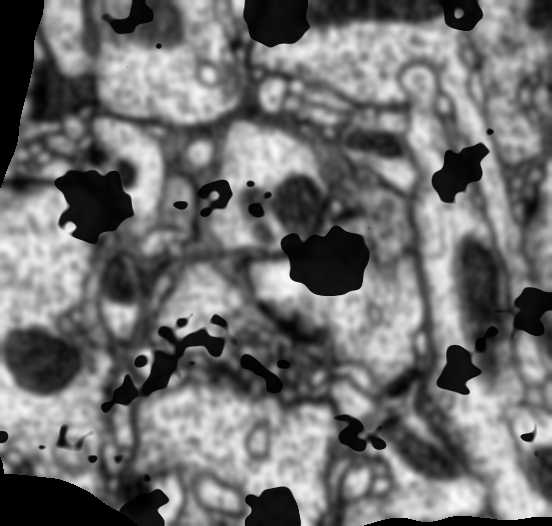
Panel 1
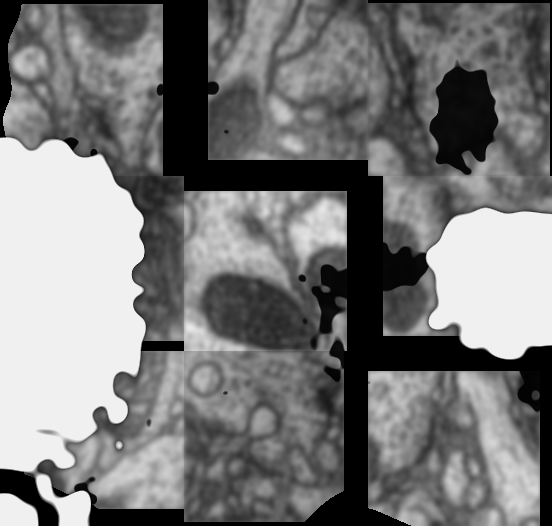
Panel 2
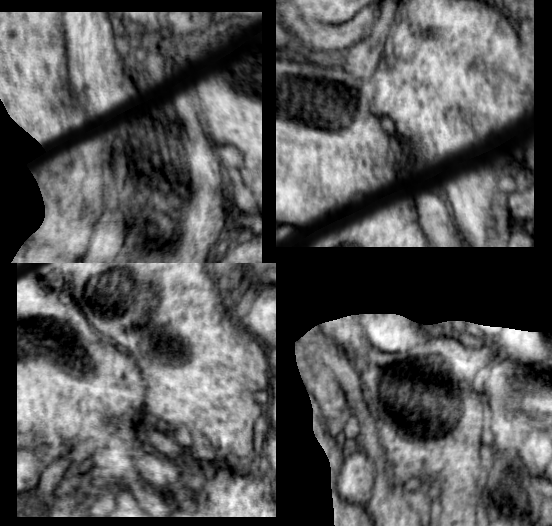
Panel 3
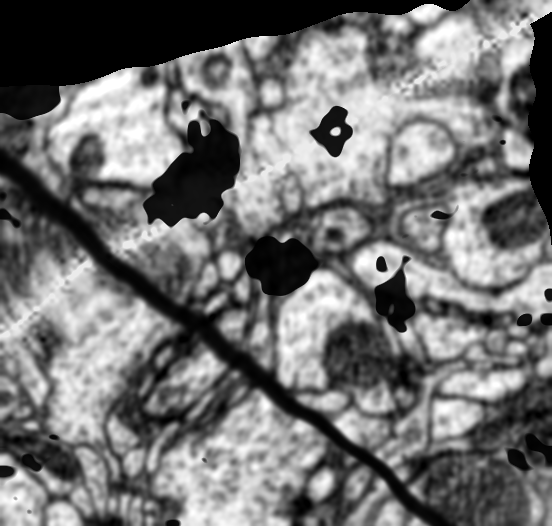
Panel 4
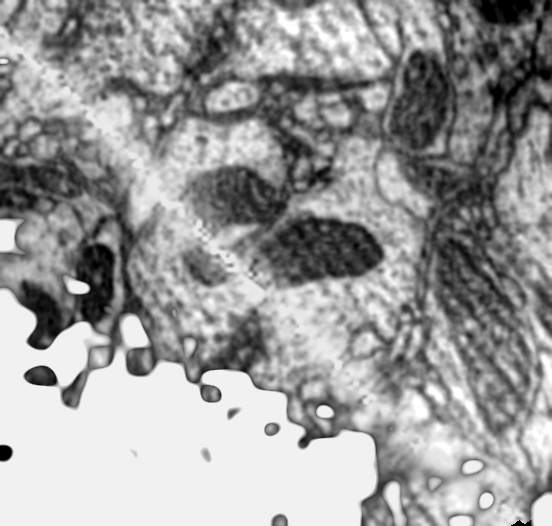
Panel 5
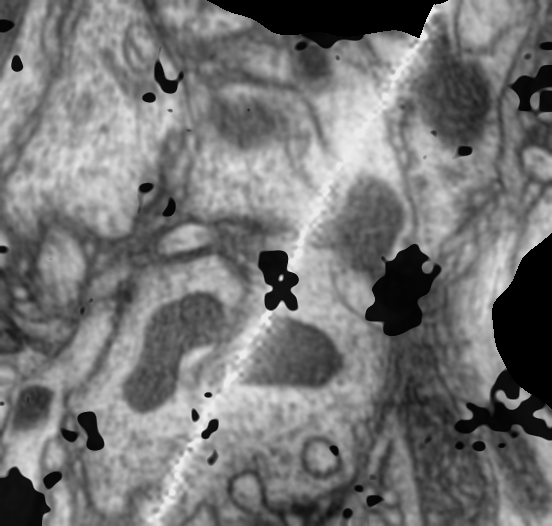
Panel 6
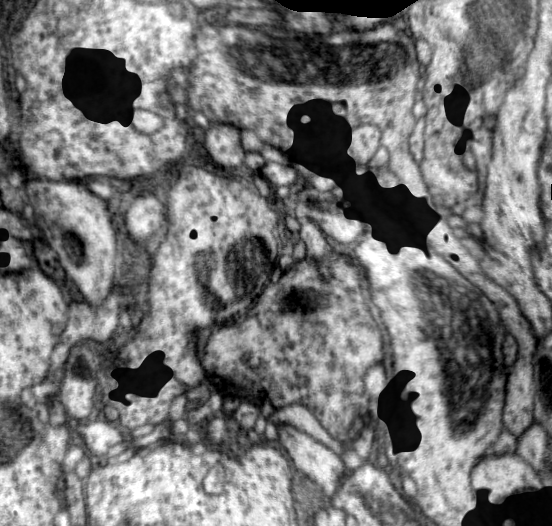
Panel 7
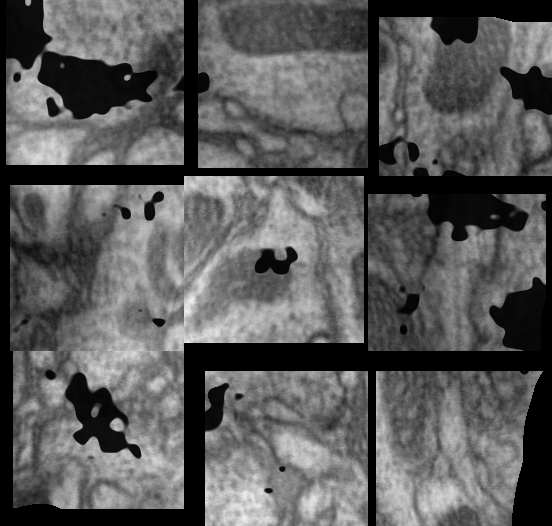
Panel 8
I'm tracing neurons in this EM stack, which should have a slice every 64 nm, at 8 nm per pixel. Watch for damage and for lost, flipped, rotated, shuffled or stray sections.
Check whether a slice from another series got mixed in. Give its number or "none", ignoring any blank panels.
4

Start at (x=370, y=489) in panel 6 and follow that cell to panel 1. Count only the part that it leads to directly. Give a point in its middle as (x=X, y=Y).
(x=355, y=485)

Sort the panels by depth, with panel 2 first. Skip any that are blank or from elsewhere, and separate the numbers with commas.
2, 6, 5, 3, 8, 7, 1

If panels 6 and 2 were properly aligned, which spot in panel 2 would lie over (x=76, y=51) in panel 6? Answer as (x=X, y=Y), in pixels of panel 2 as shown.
(x=518, y=12)

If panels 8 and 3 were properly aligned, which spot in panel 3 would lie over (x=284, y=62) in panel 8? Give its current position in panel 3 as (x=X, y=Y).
(x=310, y=139)

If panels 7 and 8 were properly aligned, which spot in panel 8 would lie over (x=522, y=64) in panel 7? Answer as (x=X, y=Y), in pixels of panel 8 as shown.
(x=499, y=92)

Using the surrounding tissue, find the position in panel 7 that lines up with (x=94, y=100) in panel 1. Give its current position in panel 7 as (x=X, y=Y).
(x=22, y=164)

